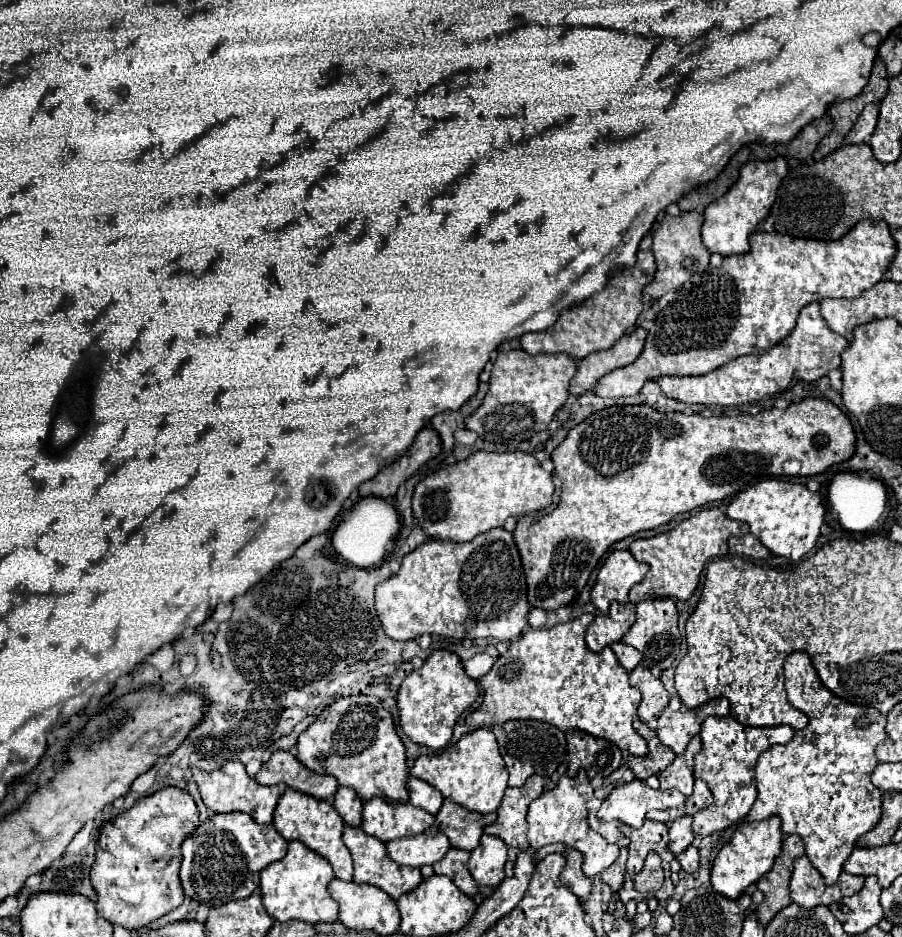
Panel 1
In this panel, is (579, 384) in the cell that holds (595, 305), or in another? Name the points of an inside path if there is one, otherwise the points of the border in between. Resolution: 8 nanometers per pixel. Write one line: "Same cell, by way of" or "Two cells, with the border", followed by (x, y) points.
Two cells, with the border (579, 360), (586, 358), (593, 352), (608, 350), (621, 336), (627, 333)

